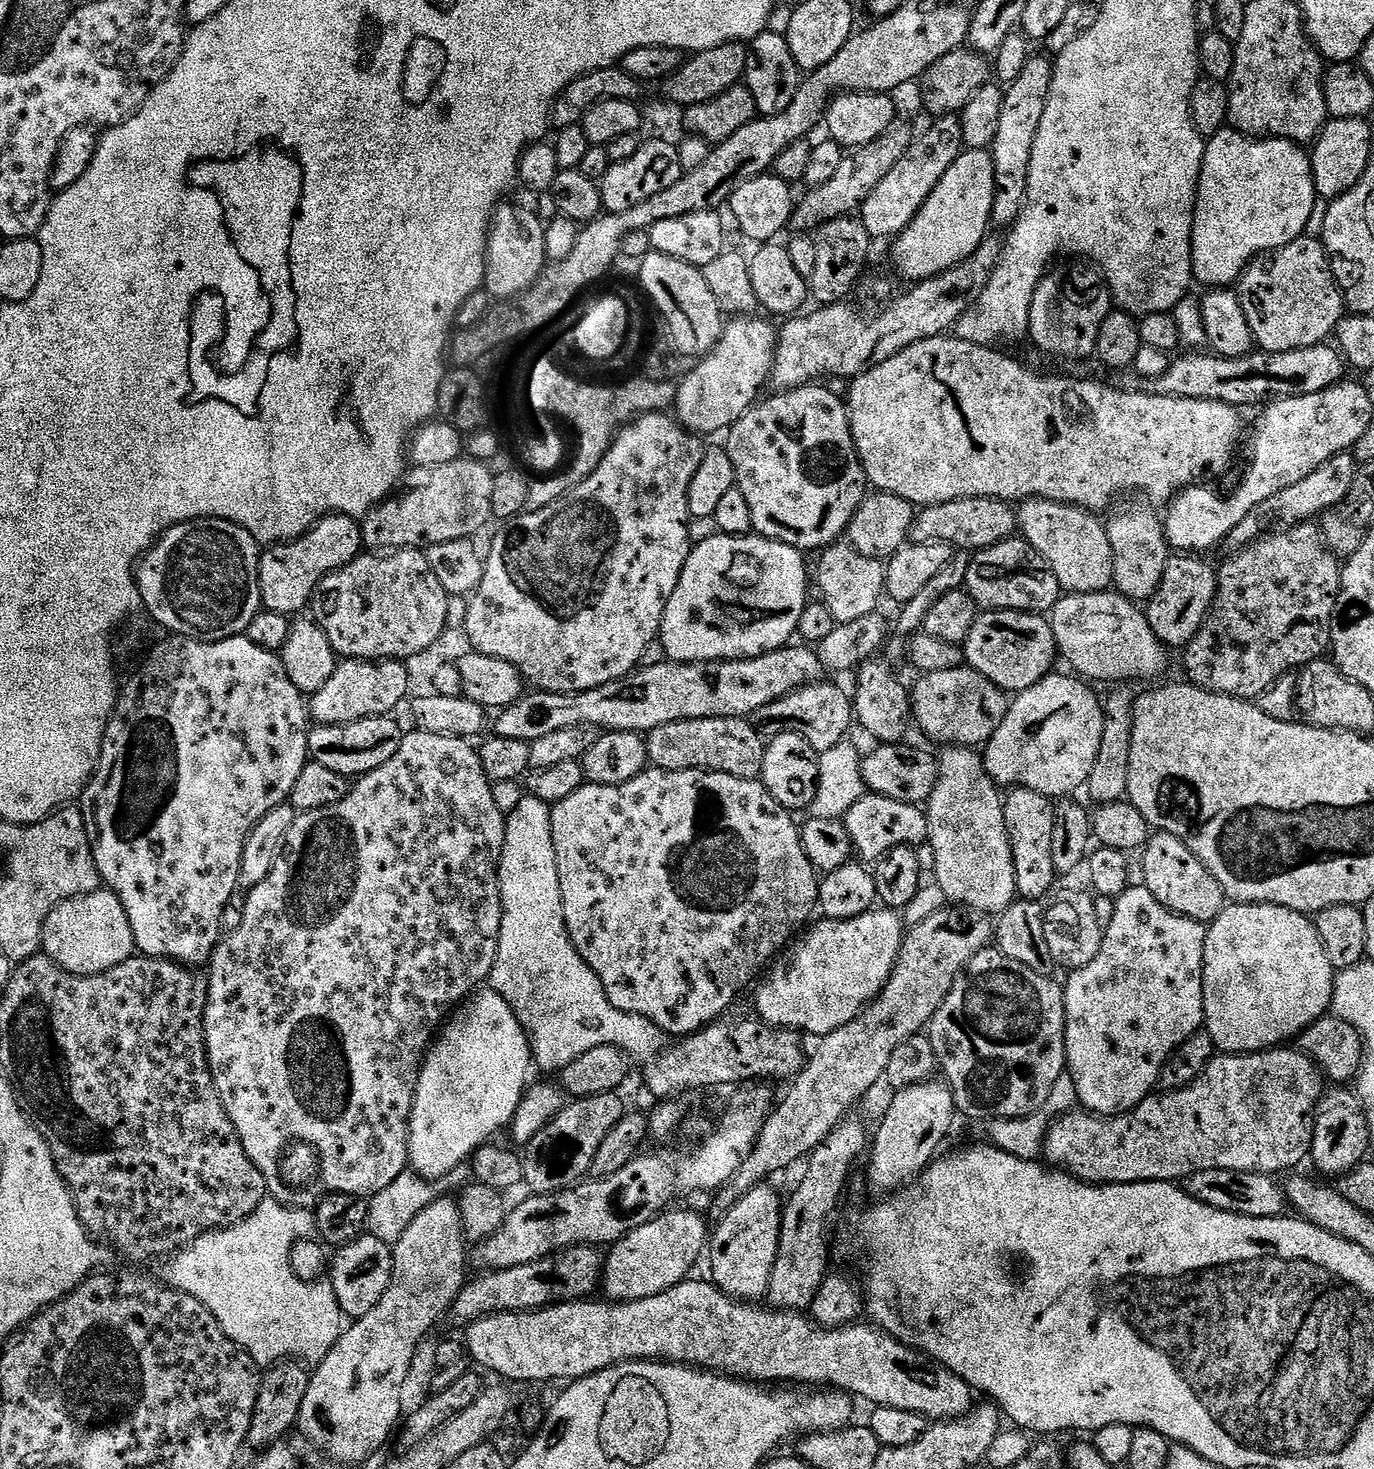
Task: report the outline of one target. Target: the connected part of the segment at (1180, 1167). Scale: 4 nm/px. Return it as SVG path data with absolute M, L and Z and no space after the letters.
M1277 1046L1269 1048L1267 1052L1250 1052L1247 1054L1216 1054L1206 1066L1203 1074L1193 1084L1187 1084L1176 1092L1153 1094L1140 1103L1132 1111L1111 1118L1095 1115L1087 1110L1073 1110L1052 1121L1048 1135L1044 1137L1043 1159L1053 1169L1067 1172L1083 1180L1086 1184L1141 1184L1151 1180L1165 1182L1184 1182L1188 1177L1198 1174L1202 1170L1234 1170L1235 1172L1263 1172L1277 1174L1287 1168L1296 1168L1300 1160L1296 1156L1304 1156L1309 1151L1312 1140L1313 1119L1316 1115L1316 1105L1326 1091L1326 1080L1316 1064L1308 1056L1292 1046Z

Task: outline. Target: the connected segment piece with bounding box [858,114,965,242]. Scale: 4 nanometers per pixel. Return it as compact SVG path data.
M959 115L941 116L935 123L936 125L921 140L919 137L912 143L910 150L902 158L902 162L898 162L898 166L894 166L894 170L890 170L890 174L886 174L886 178L882 178L882 182L878 182L878 186L874 186L874 194L870 194L870 198L866 198L866 202L860 205L859 220L865 224L873 241L884 240L887 236L895 238L900 235L902 230L906 230L906 226L910 226L910 222L914 222L918 210L922 210L926 198L930 198L934 186L938 186L938 182L942 182L942 174L946 174L946 170L950 170L950 166L959 158L960 153L965 151Z

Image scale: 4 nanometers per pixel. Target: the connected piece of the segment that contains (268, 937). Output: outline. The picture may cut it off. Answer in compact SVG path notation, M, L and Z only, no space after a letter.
M419 730L405 731L403 740L398 746L397 753L384 765L378 766L367 775L361 775L359 779L351 785L346 798L342 798L340 804L335 804L329 808L319 808L297 815L289 831L283 849L276 859L276 864L269 872L269 876L264 881L254 886L251 891L244 896L245 914L242 915L242 922L235 925L233 936L225 935L216 946L216 951L210 957L210 967L207 969L208 978L208 1005L204 1011L204 1049L208 1052L208 1068L212 1072L212 1077L216 1083L218 1094L222 1098L222 1106L234 1122L234 1130L239 1134L242 1146L254 1162L254 1166L264 1175L264 1183L270 1189L273 1197L281 1197L280 1185L276 1181L277 1156L280 1156L280 1147L287 1143L309 1144L320 1158L320 1165L324 1168L324 1177L327 1177L328 1187L335 1194L341 1196L355 1196L357 1198L371 1198L377 1192L385 1190L400 1174L409 1167L408 1162L408 1123L412 1117L412 1107L416 1097L416 1087L420 1077L420 1065L424 1063L424 1057L437 1035L438 1029L449 1019L450 1013L457 1006L464 1003L469 996L473 995L481 987L480 984L489 979L492 975L492 967L496 961L496 951L499 948L499 932L501 927L501 904L499 886L499 862L503 852L504 844L504 824L506 819L505 809L500 809L500 804L496 801L494 785L484 772L484 767L480 761L479 751L475 747L471 748L467 739L459 736L443 736L442 734L430 734Z

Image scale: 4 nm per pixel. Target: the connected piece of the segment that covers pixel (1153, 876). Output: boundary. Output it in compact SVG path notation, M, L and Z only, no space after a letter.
M1157 831L1155 834L1149 835L1148 842L1142 849L1142 855L1144 855L1143 887L1148 888L1150 894L1154 894L1154 898L1158 898L1158 902L1162 902L1162 906L1166 906L1174 914L1197 920L1198 923L1205 926L1216 920L1218 914L1222 914L1222 910L1226 907L1226 897L1218 878L1214 878L1214 874L1210 874L1210 870L1206 870L1206 866L1202 866L1199 858L1181 840L1174 838L1168 832Z

